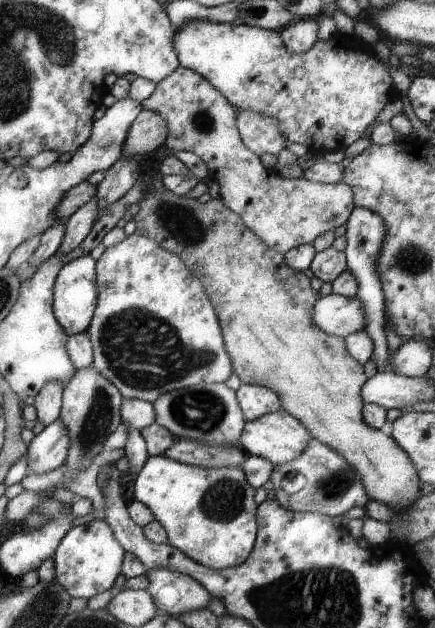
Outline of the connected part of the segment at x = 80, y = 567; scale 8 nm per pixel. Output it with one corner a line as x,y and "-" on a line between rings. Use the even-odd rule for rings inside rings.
92,520
68,531
54,554
55,580
64,586
71,598
90,599
95,594
112,589
123,572
127,552
120,546
112,527
105,520

